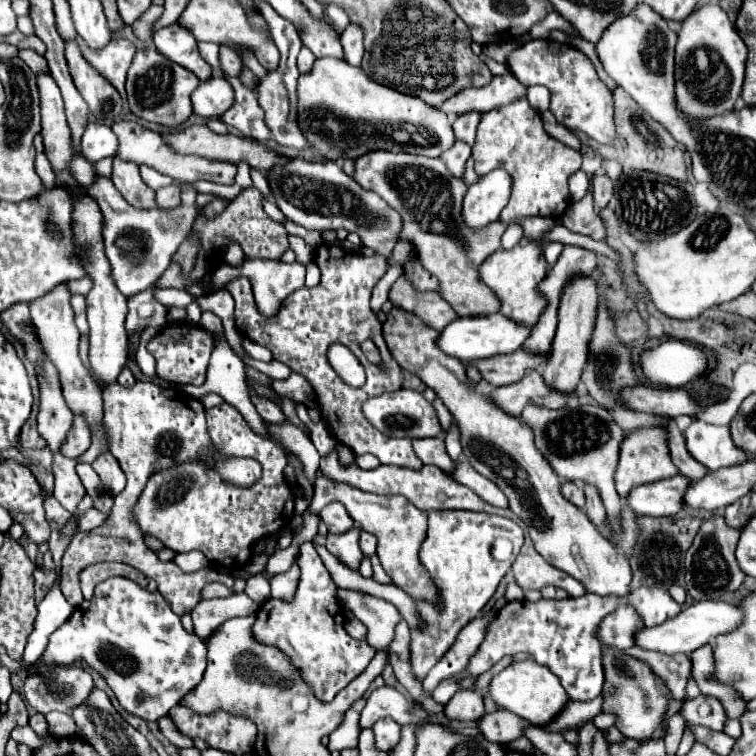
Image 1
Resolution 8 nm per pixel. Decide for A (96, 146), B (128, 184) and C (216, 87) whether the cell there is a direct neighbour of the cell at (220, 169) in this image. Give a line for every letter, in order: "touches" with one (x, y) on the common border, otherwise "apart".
A: touches (114, 137)
B: touches (127, 160)
C: apart

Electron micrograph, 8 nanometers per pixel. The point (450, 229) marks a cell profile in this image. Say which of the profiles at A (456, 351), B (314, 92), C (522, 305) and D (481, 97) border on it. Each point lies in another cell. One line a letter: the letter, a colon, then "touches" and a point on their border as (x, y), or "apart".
A: touches (479, 315)
B: touches (397, 153)
C: touches (485, 282)
D: apart

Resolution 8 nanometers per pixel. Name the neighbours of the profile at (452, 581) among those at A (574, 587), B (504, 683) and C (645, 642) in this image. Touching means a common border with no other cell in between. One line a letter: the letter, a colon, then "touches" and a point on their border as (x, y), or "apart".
A: touches (517, 553)
B: apart
C: apart

